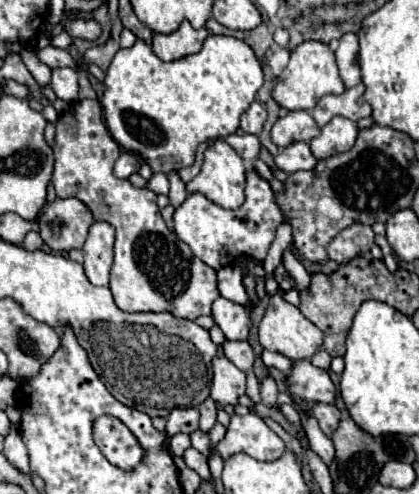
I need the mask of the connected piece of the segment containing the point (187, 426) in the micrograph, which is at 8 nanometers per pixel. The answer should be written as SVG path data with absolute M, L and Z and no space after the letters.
M174 409L168 415L166 433L172 437L176 433L194 433L198 429L200 413L196 409Z

